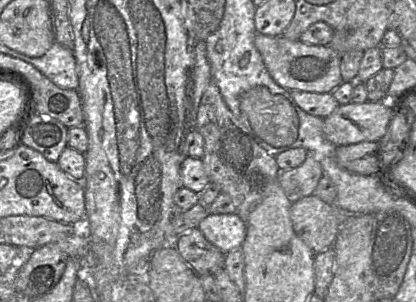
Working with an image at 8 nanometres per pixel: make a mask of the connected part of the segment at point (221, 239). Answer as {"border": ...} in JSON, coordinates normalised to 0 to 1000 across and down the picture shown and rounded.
{"border":[[[572,705],[502,709],[476,745],[493,788],[538,838],[579,821],[591,735]]]}

